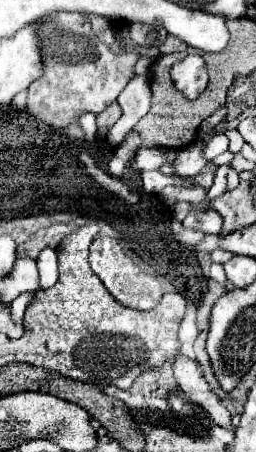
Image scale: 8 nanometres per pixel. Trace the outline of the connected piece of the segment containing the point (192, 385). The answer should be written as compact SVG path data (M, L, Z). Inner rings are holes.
M174 362L174 378L176 378L178 386L182 388L182 392L194 404L202 406L218 426L232 428L232 416L230 416L230 412L222 406L220 398L210 390L208 382L202 376L202 370L200 370L198 362L180 362L180 364Z

